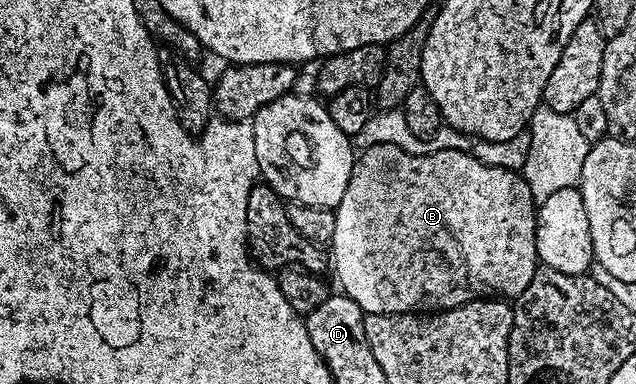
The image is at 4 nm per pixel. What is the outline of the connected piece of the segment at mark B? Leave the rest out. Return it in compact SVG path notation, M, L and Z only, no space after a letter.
M394 145L363 148L353 162L350 185L346 185L342 201L334 208L336 224L334 241L330 245L330 267L333 272L336 270L336 279L340 282L339 290L362 307L365 315L410 315L421 309L461 307L474 302L475 299L518 296L532 280L532 271L530 266L528 267L530 239L529 236L528 239L524 236L524 201L526 202L526 188L522 174L483 164L467 150L464 152L436 149L430 155L412 155Z

